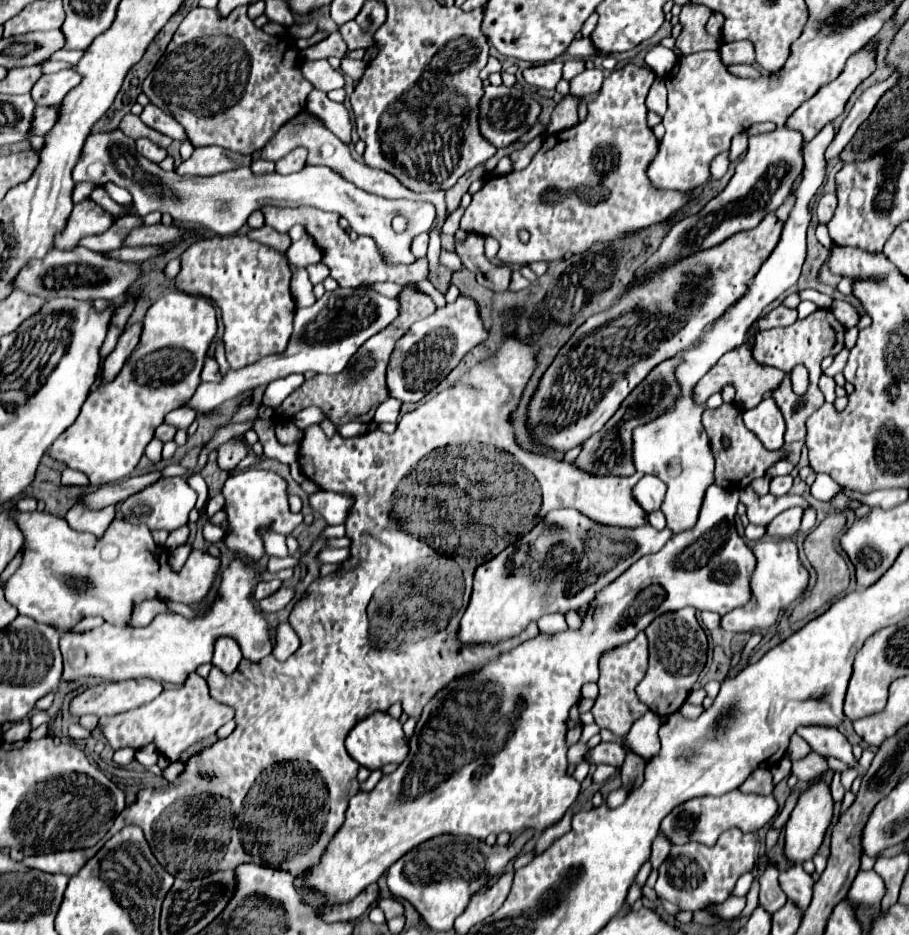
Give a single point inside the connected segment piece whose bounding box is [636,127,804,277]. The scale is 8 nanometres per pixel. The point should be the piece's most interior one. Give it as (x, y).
(764, 177)

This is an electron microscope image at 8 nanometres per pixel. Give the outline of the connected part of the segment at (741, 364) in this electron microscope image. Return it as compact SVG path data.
M744 343L742 347L738 347L736 351L724 355L724 359L720 359L720 363L716 363L716 367L712 367L712 371L708 371L708 375L704 375L704 379L700 379L694 395L696 395L696 403L704 405L706 399L714 393L720 393L724 385L734 385L734 391L736 391L736 397L734 397L734 403L740 405L742 409L752 409L756 407L764 395L770 395L778 383L784 379L785 374L774 367L764 367L764 365L758 365L752 357L752 349L748 343Z

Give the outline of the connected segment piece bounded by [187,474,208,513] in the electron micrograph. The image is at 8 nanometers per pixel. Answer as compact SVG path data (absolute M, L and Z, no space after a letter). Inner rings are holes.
M200 474L189 476L187 482L198 495L195 506L200 513L208 496L208 486Z

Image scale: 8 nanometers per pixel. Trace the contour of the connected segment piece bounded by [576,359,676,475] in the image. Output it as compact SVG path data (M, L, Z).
M668 359L664 363L660 363L660 367L652 369L650 375L628 395L628 399L624 399L624 403L620 405L620 409L616 411L616 415L612 415L612 419L596 433L592 435L584 447L582 453L576 459L576 465L584 467L586 471L592 471L596 475L632 475L634 467L632 467L632 429L638 425L644 425L652 419L656 419L656 415L662 415L668 407L668 403L672 403L672 399L676 399L676 381L672 379L672 367L676 367L676 359Z

